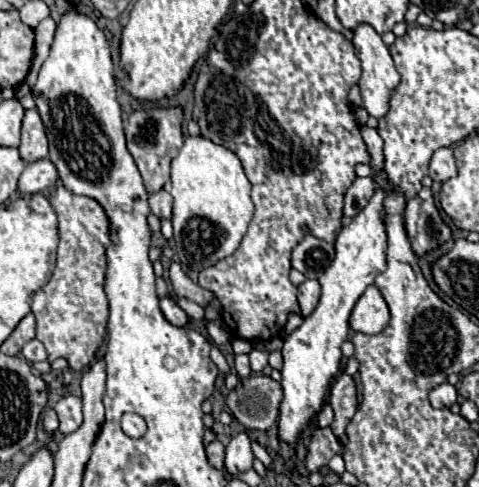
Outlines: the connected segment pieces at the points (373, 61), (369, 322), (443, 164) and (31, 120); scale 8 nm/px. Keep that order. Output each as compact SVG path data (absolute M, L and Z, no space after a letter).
M360 25L354 29L354 51L356 51L358 59L362 61L362 77L360 77L358 85L362 91L364 107L368 109L370 115L386 115L390 109L390 97L400 81L400 73L394 67L390 51L382 43L380 35L374 29L370 29L370 25Z
M370 285L364 295L358 299L352 315L350 315L350 327L354 331L374 335L386 329L390 323L390 311L386 301L382 301L382 293L378 293L376 285Z
M442 147L442 149L434 151L434 155L430 159L428 175L440 183L456 175L456 163L454 163L454 155L452 155L450 147Z
M28 109L22 121L22 143L20 143L20 155L26 163L38 161L48 157L48 139L42 125L42 119L38 117L38 109Z

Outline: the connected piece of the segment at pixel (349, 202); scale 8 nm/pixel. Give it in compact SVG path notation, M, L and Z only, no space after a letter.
M356 177L356 181L348 187L344 199L344 217L356 217L374 195L374 181L372 177Z

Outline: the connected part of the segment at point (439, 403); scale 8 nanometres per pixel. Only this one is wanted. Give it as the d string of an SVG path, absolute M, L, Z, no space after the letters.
M442 383L430 391L430 401L434 407L450 407L458 401L458 391L450 383Z

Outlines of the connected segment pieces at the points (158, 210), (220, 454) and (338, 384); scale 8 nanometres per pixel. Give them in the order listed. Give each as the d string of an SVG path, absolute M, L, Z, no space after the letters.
M156 191L150 193L150 209L152 213L156 213L160 219L166 219L172 215L172 195L168 191Z
M212 441L206 447L206 455L214 469L224 469L224 445L220 441Z
M340 373L330 387L330 405L334 409L334 435L344 443L346 441L346 425L350 417L354 417L358 407L358 395L354 379L348 373Z

